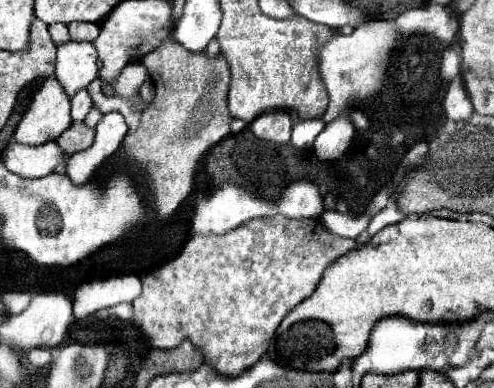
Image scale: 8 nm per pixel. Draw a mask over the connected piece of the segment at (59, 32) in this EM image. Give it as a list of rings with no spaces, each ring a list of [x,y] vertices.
[[[55,23],[55,25],[49,27],[49,31],[51,31],[51,37],[53,37],[53,41],[55,41],[57,45],[69,41],[69,29],[67,29],[67,25],[63,25],[63,23]]]

